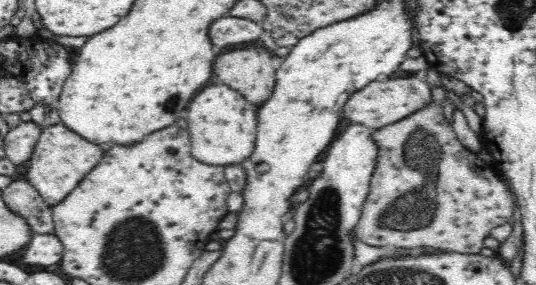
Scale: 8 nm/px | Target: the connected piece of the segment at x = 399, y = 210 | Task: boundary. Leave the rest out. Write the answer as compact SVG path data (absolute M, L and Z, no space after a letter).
M440 86L434 87L431 102L424 109L412 113L404 121L386 125L386 129L372 133L380 155L376 159L376 169L372 173L362 215L352 231L354 239L380 248L404 250L434 247L440 249L440 252L480 254L484 248L484 239L491 237L492 229L512 220L514 208L518 206L515 195L508 183L501 181L496 168L492 168L491 164L478 158L478 153L460 143L452 122L444 116L444 92Z

